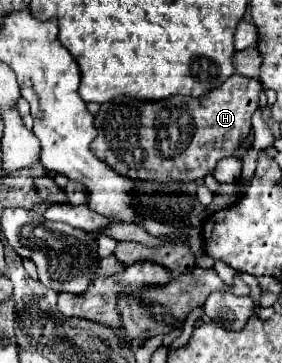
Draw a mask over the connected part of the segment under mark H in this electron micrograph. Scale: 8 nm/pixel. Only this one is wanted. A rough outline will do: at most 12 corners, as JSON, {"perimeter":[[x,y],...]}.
{"perimeter":[[262,87],[116,97],[90,149],[130,179],[202,179],[248,137]]}

